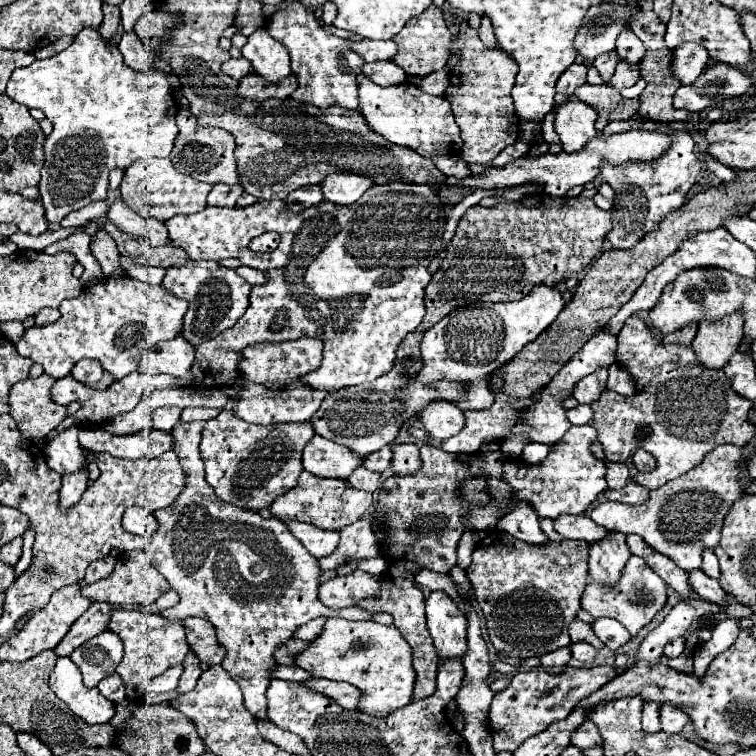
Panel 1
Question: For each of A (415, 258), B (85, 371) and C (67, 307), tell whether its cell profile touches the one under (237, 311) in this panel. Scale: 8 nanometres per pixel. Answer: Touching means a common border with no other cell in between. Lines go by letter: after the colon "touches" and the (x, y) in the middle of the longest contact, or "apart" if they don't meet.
A: touches (233, 325)
B: apart
C: touches (181, 298)

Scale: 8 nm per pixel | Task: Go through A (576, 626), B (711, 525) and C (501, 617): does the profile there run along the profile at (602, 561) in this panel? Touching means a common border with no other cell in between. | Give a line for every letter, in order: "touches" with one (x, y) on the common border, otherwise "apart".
A: apart
B: touches (620, 532)
C: touches (587, 561)

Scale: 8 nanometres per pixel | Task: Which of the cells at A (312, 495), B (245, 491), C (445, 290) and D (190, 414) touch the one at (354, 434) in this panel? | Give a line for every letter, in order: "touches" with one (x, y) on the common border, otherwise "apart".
A: apart
B: touches (312, 426)
C: touches (404, 367)
D: apart

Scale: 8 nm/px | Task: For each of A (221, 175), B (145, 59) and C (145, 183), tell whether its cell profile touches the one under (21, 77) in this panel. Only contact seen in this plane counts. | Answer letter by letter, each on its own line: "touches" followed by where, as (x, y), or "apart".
A: touches (177, 133)
B: touches (131, 66)
C: touches (146, 158)

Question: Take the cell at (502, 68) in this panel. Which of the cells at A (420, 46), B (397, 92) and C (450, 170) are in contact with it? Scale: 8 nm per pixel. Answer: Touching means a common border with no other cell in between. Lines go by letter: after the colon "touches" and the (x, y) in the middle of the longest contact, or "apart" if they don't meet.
A: touches (450, 44)
B: touches (455, 122)
C: touches (463, 159)

